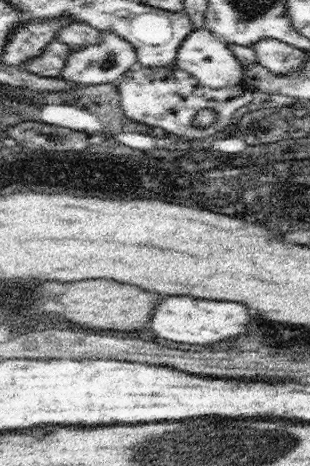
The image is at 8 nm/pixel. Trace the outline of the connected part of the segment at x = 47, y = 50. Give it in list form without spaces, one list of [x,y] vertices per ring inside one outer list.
[[[55,38],[43,47],[43,52],[28,60],[23,67],[39,76],[58,77],[61,76],[65,61],[71,51],[74,50]]]

